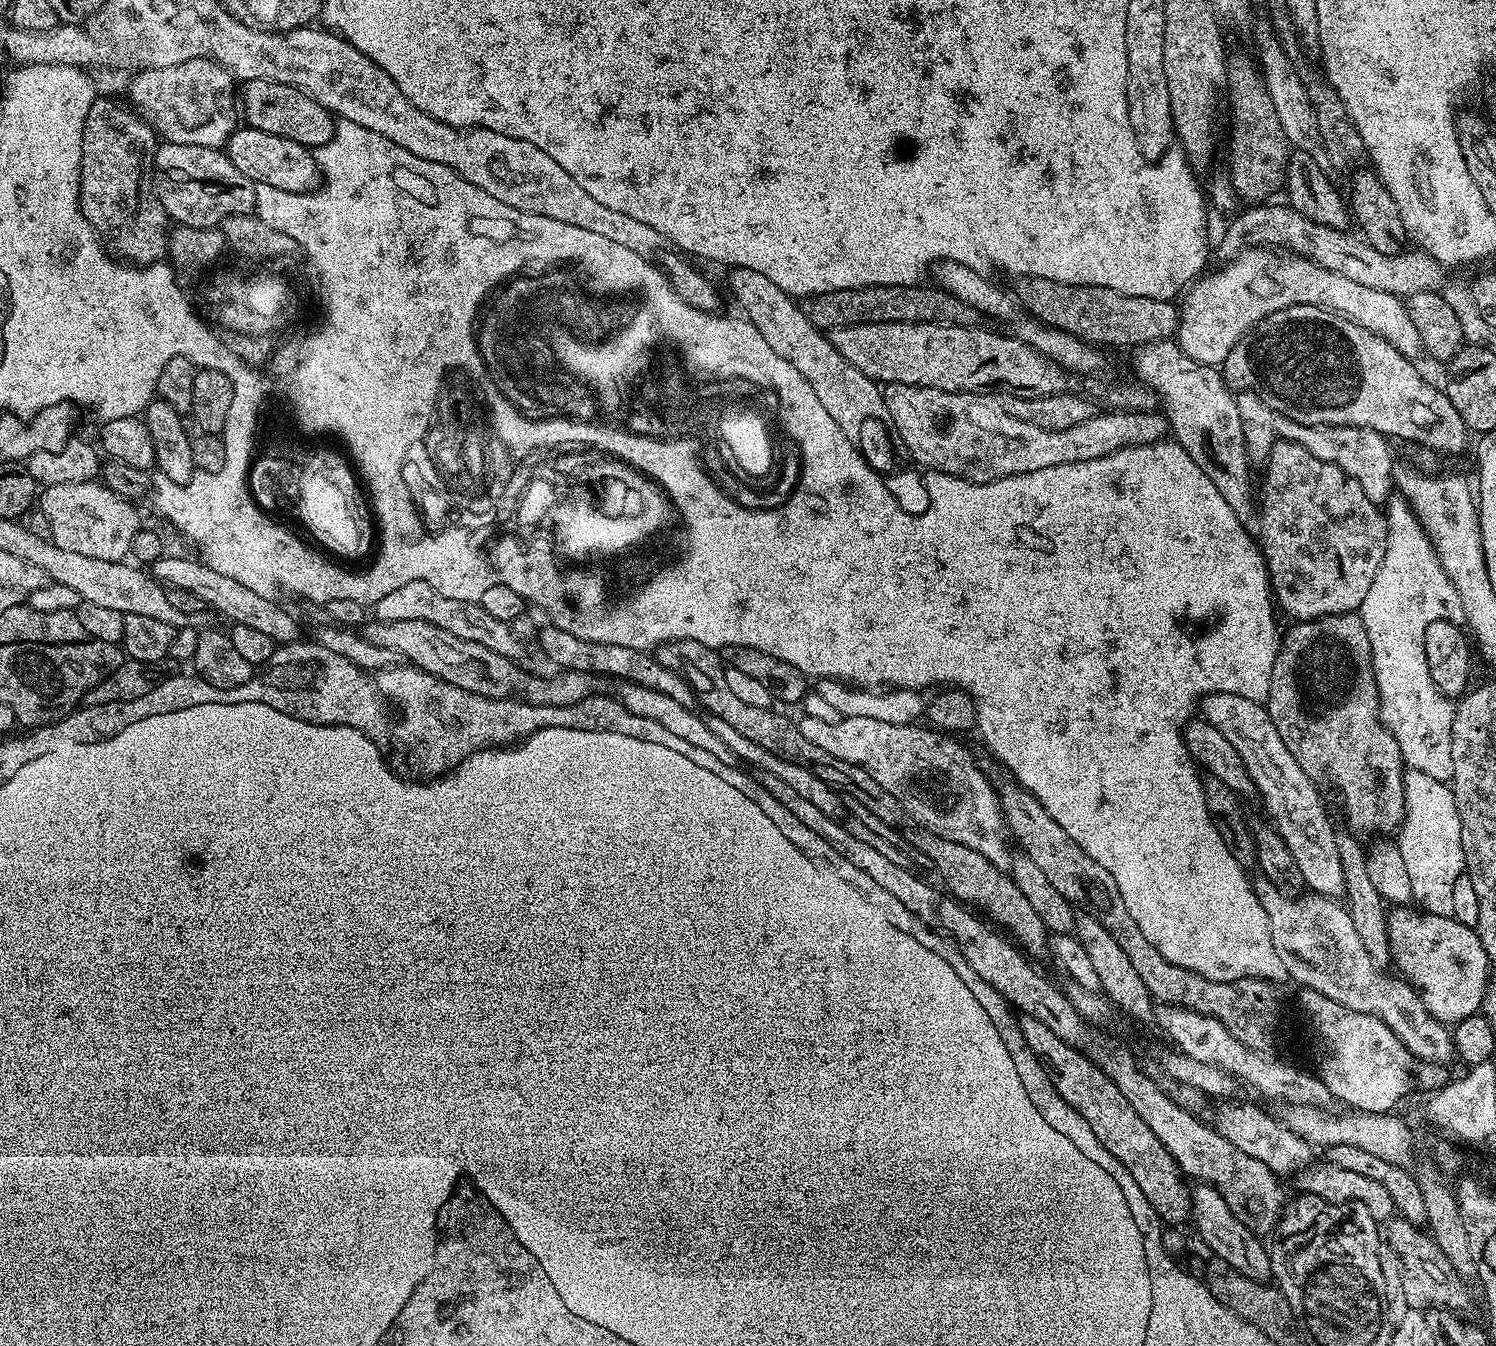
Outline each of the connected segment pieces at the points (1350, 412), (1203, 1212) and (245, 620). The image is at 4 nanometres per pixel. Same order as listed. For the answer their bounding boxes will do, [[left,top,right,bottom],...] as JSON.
[[1222,306,1470,452],[1190,1186,1272,1282],[150,554,301,645]]

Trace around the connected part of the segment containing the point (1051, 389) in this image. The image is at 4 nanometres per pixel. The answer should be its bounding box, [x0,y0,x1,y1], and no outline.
[827,324,1070,398]

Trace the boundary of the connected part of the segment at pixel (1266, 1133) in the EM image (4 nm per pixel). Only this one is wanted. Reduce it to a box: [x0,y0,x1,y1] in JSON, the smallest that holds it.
[1214,1104,1313,1178]

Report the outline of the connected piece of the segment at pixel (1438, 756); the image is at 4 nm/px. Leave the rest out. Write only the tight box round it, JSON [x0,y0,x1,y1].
[1358,499,1463,782]

